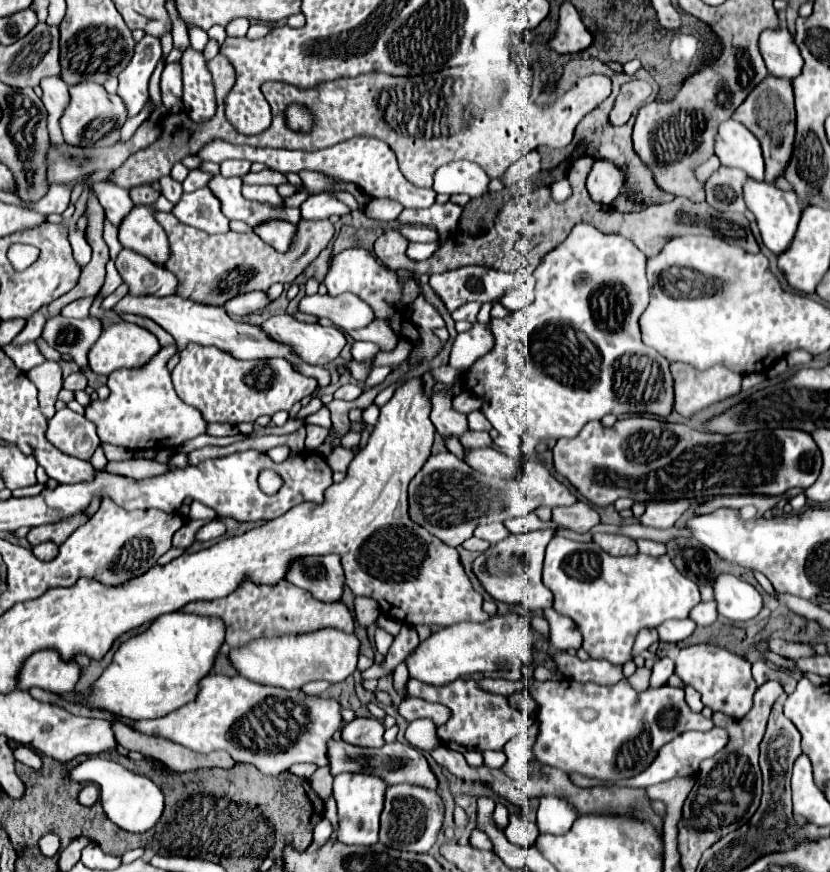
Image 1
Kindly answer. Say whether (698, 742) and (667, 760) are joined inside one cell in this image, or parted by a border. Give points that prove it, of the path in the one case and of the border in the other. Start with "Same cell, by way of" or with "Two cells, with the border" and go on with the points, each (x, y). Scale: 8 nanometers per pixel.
Same cell, by way of (683, 760)

